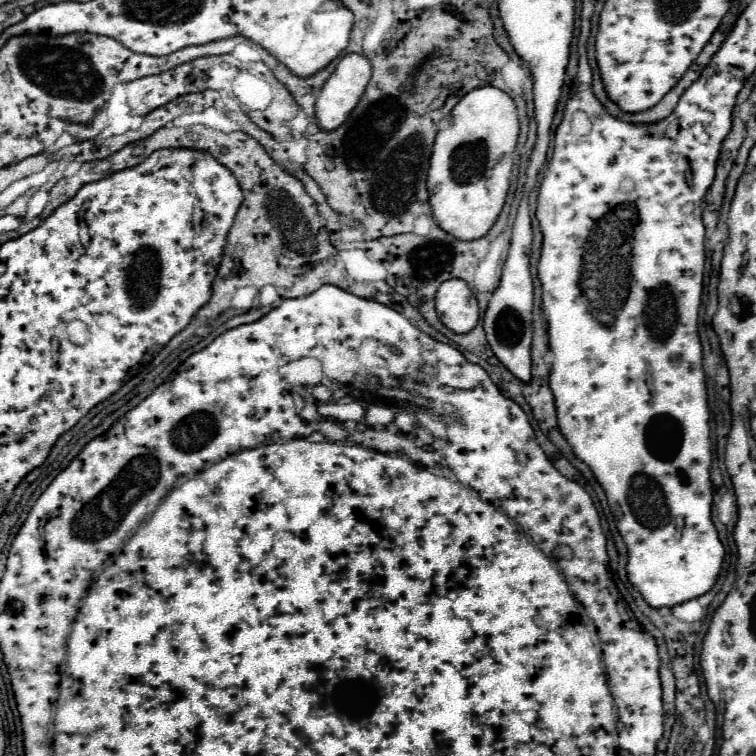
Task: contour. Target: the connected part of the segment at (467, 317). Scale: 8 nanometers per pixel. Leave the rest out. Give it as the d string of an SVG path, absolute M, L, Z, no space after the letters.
M448 279L438 287L436 313L454 333L472 331L480 319L478 301L462 279Z

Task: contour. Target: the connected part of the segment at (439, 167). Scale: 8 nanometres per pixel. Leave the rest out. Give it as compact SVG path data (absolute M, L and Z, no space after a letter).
M492 85L476 87L458 101L458 105L450 111L450 115L438 123L438 127L440 131L434 141L430 171L428 171L428 193L430 193L432 215L436 223L446 233L452 233L454 237L460 237L462 241L480 239L490 231L490 227L498 219L510 189L512 153L516 149L516 141L520 133L516 103L506 91L498 87Z

